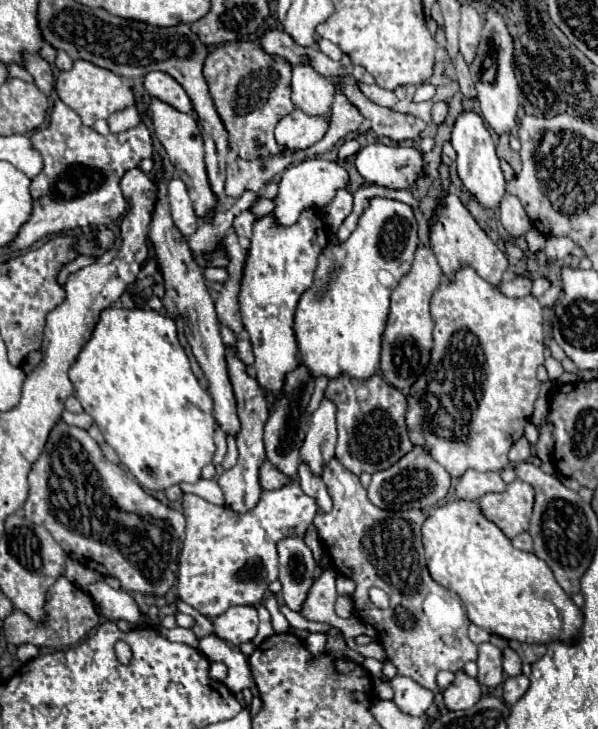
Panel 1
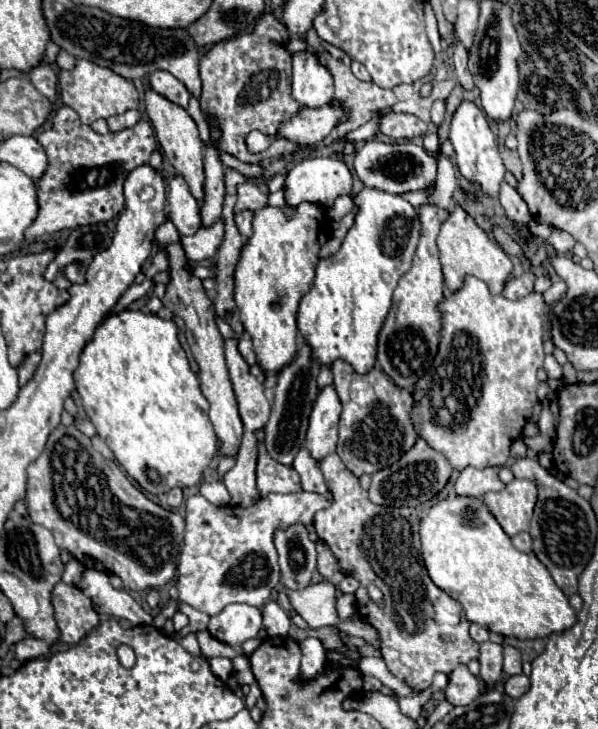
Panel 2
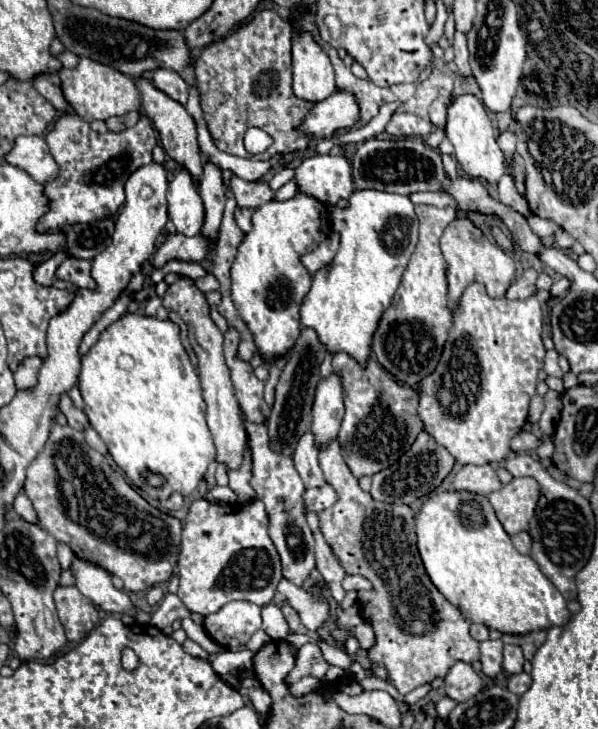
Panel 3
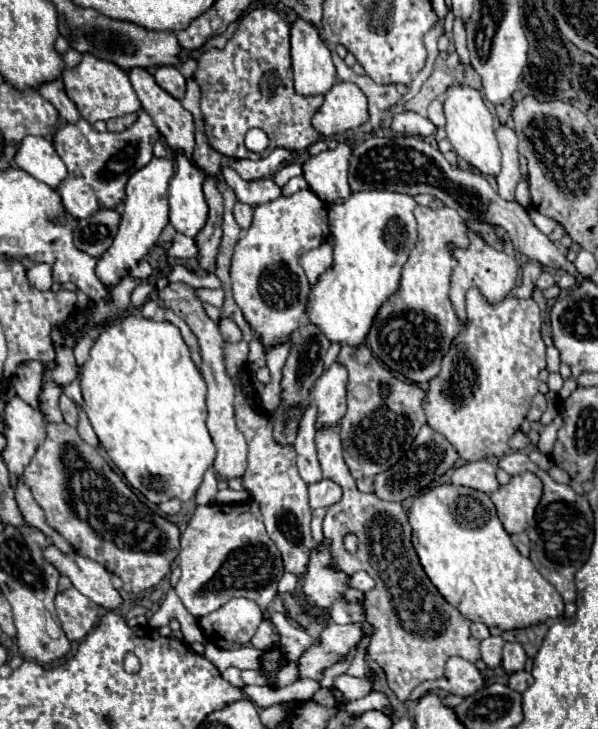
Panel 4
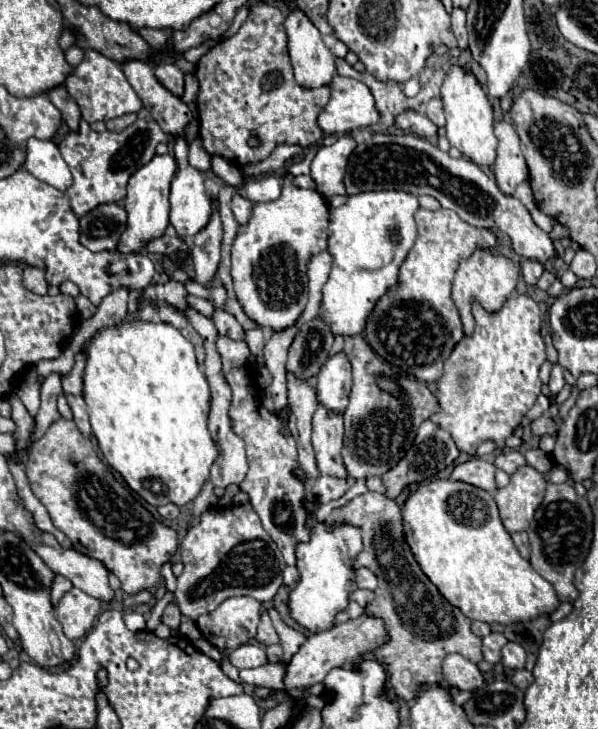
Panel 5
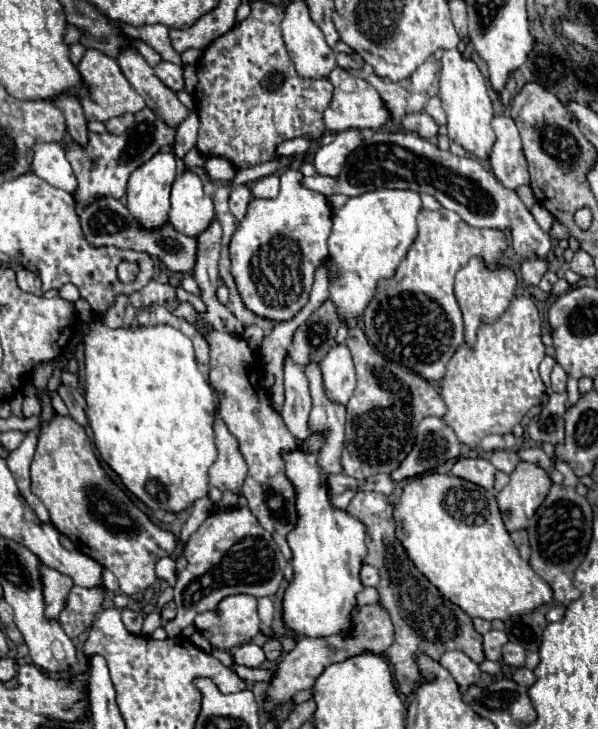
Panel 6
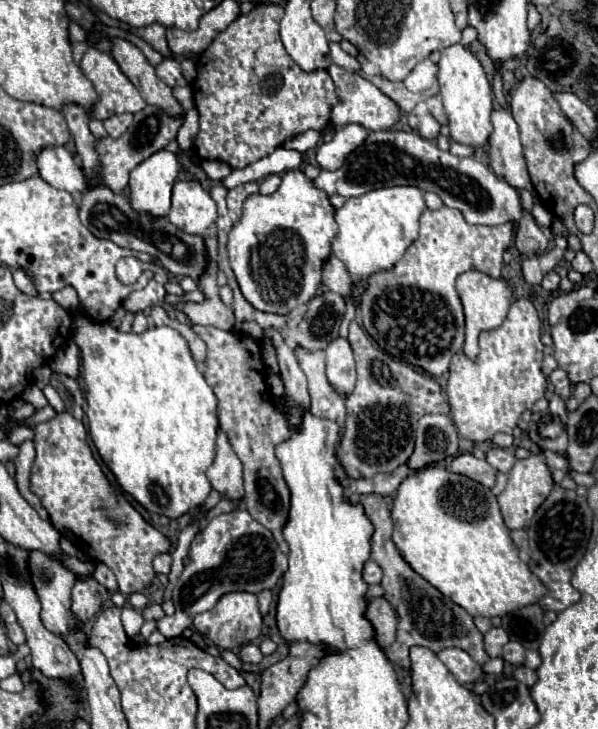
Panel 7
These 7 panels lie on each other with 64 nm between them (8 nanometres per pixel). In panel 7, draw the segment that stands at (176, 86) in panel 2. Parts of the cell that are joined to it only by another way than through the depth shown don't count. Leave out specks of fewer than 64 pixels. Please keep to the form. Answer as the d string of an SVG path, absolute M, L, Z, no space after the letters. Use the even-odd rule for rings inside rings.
M164 58L158 66L156 66L156 76L166 82L170 88L174 86L188 86L186 78L182 76L182 70L180 70L180 64L176 60L168 60Z

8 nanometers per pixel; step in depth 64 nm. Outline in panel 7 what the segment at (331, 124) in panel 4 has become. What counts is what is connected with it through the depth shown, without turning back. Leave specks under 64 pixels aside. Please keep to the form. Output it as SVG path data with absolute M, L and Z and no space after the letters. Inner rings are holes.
M332 64L328 68L328 74L332 76L332 80L336 84L336 94L340 98L340 102L330 112L330 122L334 126L344 126L344 124L356 122L356 124L362 124L366 130L388 130L400 120L400 106L392 98L384 96L384 92L380 92L380 88L376 88L370 80L362 78L358 72L350 72L338 64Z

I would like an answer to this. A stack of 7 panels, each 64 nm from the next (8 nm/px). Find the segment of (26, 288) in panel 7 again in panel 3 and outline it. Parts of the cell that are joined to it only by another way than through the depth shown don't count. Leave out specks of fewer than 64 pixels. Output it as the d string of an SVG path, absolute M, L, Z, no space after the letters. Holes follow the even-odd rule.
M58 252L52 258L48 258L46 262L42 262L40 266L36 266L34 268L34 280L36 280L36 284L40 284L40 286L52 286L54 280L56 280L54 272L56 272L56 268L58 268L58 264L62 260L64 260L64 254Z

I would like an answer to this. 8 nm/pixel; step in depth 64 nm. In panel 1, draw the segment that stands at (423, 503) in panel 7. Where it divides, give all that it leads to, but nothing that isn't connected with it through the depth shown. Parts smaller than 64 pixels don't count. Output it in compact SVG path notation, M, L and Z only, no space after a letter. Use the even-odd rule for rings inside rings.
M450 500L422 524L422 544L430 576L456 592L472 624L506 640L572 642L582 626L582 612L558 586L552 570L532 552L516 550L510 538L490 522L474 500Z

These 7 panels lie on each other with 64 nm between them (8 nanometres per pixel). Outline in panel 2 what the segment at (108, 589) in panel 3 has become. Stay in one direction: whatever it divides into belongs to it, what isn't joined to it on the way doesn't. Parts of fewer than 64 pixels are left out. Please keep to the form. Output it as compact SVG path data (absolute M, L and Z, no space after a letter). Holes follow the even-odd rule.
M86 568L78 588L92 600L94 608L100 614L126 618L134 626L152 624L152 616L148 612L144 612L142 606L126 590L112 588L106 572L98 572L98 570Z

